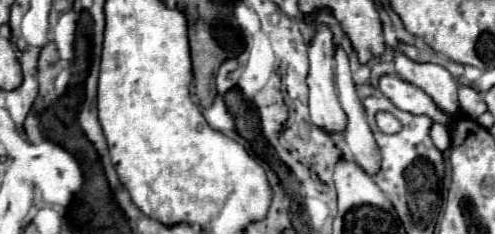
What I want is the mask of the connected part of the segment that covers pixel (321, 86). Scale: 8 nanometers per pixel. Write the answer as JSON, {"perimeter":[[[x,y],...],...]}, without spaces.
{"perimeter":[[[327,24],[315,26],[315,36],[309,44],[309,110],[311,110],[311,122],[319,128],[325,128],[327,132],[341,132],[345,128],[345,112],[337,100],[337,92],[333,86],[333,32]]]}

